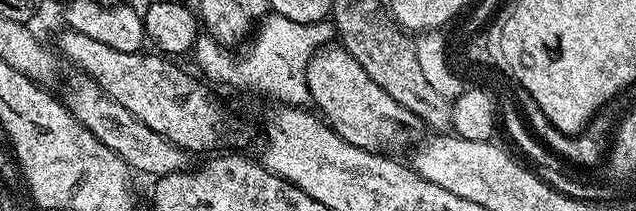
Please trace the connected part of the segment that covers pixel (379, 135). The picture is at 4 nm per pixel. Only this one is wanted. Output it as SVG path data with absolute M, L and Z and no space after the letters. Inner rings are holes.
M340 45L322 46L307 64L305 79L312 105L343 140L374 152L389 152L418 141L417 133L423 130L423 123L403 108L403 104L391 100L391 96L363 72L359 61Z

